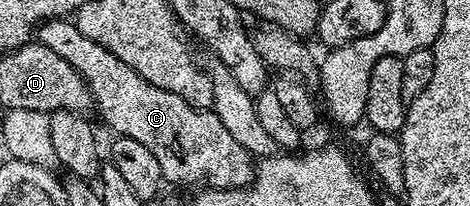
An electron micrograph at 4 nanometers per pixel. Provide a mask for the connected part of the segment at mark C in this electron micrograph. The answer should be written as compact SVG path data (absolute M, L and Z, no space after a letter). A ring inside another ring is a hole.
M73 20L46 21L36 30L36 41L37 44L56 51L60 59L66 59L76 69L86 80L86 86L94 100L94 109L102 112L107 127L115 129L113 132L119 137L136 139L136 143L148 147L156 163L160 163L160 171L169 184L171 181L174 185L202 185L198 187L206 189L246 189L253 182L255 158L244 147L240 147L236 139L232 139L232 134L225 129L224 123L220 123L213 109L197 109L184 103L180 95L172 95L172 91L164 91L164 87L148 83L148 79L136 75L128 63L120 63L112 51L100 47L100 43L92 43L92 39L80 32Z

